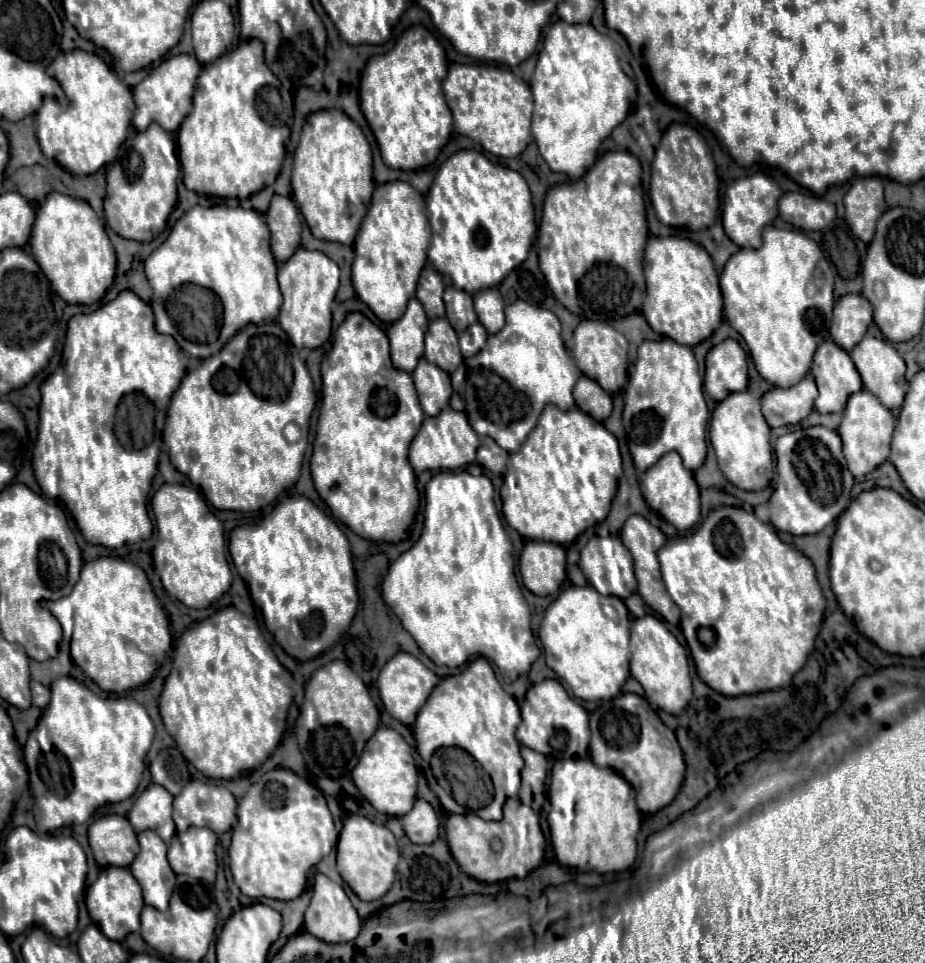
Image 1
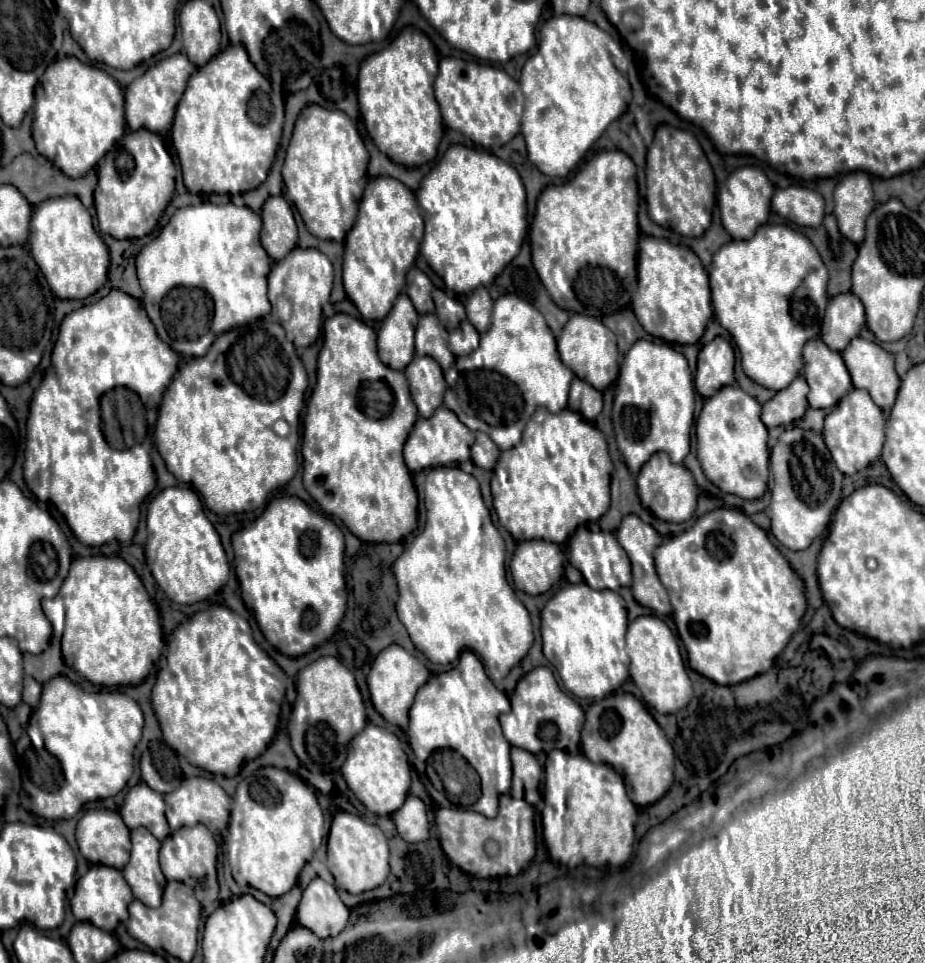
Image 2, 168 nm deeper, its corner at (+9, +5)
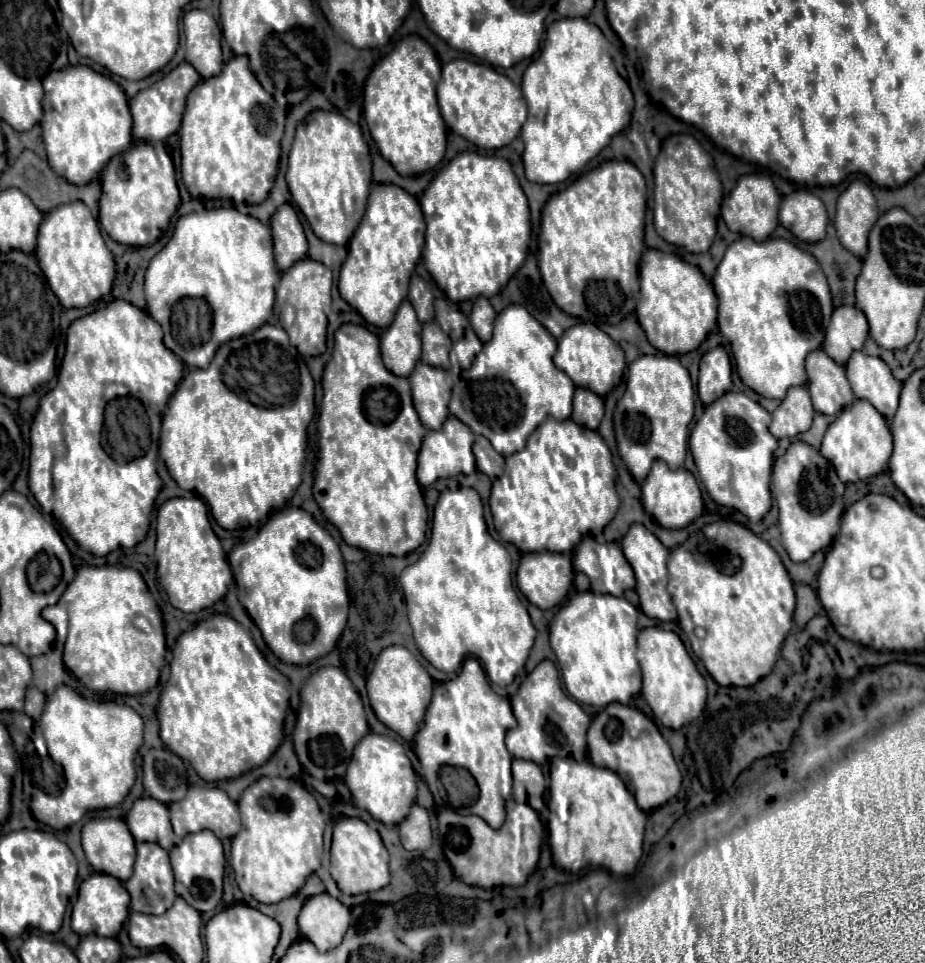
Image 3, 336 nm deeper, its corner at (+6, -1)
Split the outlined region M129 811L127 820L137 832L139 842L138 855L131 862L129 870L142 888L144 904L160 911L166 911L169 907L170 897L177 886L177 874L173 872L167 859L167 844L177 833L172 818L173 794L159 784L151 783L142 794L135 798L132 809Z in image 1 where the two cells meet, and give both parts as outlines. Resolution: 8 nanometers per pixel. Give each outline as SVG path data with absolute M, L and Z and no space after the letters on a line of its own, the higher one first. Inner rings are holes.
M159 784L148 785L148 788L135 798L129 811L127 820L137 833L152 830L166 845L177 833L172 818L173 794Z
M152 830L137 833L139 852L129 870L142 888L145 905L166 911L177 886L177 874L168 863L167 845Z

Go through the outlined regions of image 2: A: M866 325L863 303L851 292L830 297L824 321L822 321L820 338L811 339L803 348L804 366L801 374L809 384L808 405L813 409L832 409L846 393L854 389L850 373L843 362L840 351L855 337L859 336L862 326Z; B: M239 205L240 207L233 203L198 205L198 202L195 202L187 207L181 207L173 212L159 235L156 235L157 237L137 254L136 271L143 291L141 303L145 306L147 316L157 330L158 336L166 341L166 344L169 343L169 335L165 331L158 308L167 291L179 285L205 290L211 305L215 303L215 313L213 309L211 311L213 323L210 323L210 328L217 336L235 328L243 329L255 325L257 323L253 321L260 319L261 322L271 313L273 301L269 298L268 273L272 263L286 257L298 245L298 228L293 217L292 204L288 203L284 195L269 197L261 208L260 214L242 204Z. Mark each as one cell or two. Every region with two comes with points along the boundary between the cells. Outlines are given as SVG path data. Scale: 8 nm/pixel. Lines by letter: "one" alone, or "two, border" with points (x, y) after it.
A: two, border (819, 338), (830, 348), (839, 352)
B: two, border (260, 214), (260, 245), (273, 262)

